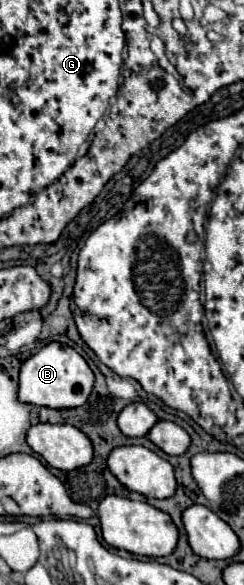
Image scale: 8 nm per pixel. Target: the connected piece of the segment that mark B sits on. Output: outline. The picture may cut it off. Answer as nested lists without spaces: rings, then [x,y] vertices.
[[[49,343],[21,365],[19,399],[23,403],[51,407],[51,409],[75,409],[87,401],[93,383],[95,383],[93,371],[73,347]]]

